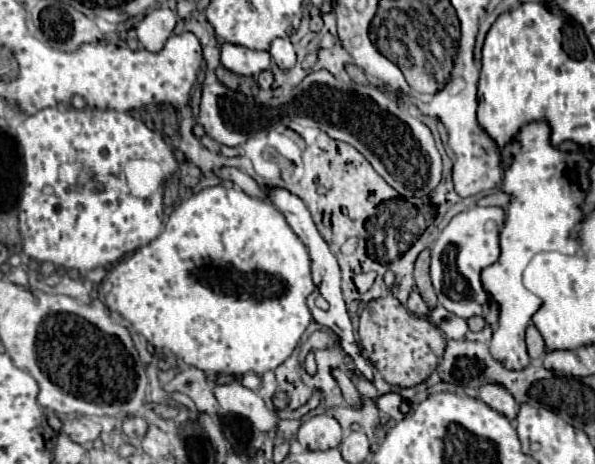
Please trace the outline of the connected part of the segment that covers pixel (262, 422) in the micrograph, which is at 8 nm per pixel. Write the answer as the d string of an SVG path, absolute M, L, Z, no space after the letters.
M207 375L207 383L213 387L213 395L217 397L223 411L237 413L249 419L259 431L277 433L277 417L267 409L265 401L251 389L241 383L217 383L217 375Z

